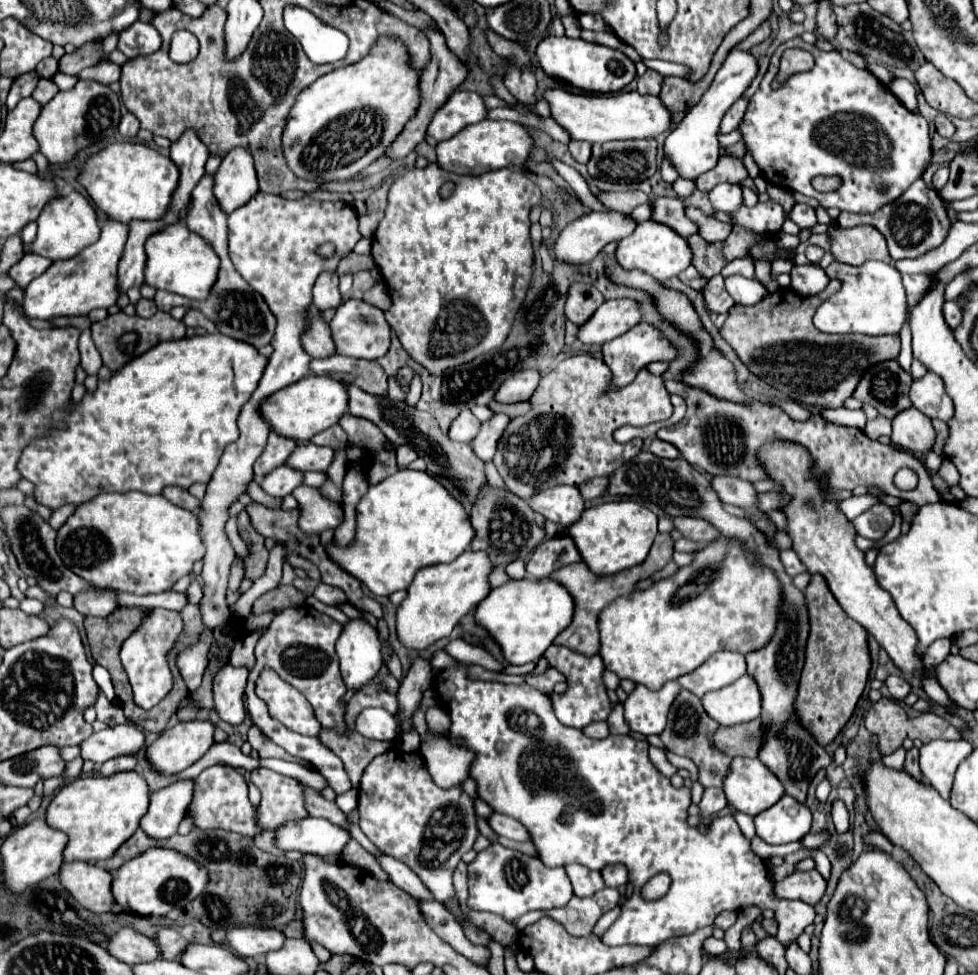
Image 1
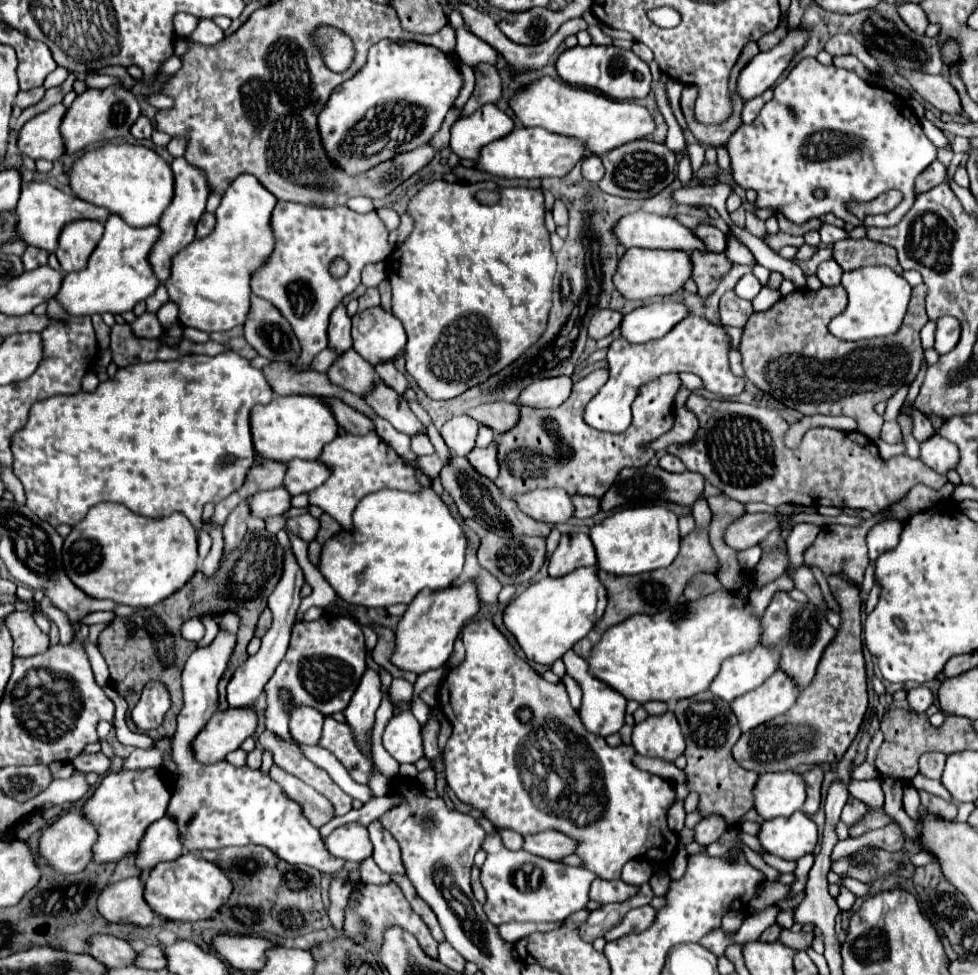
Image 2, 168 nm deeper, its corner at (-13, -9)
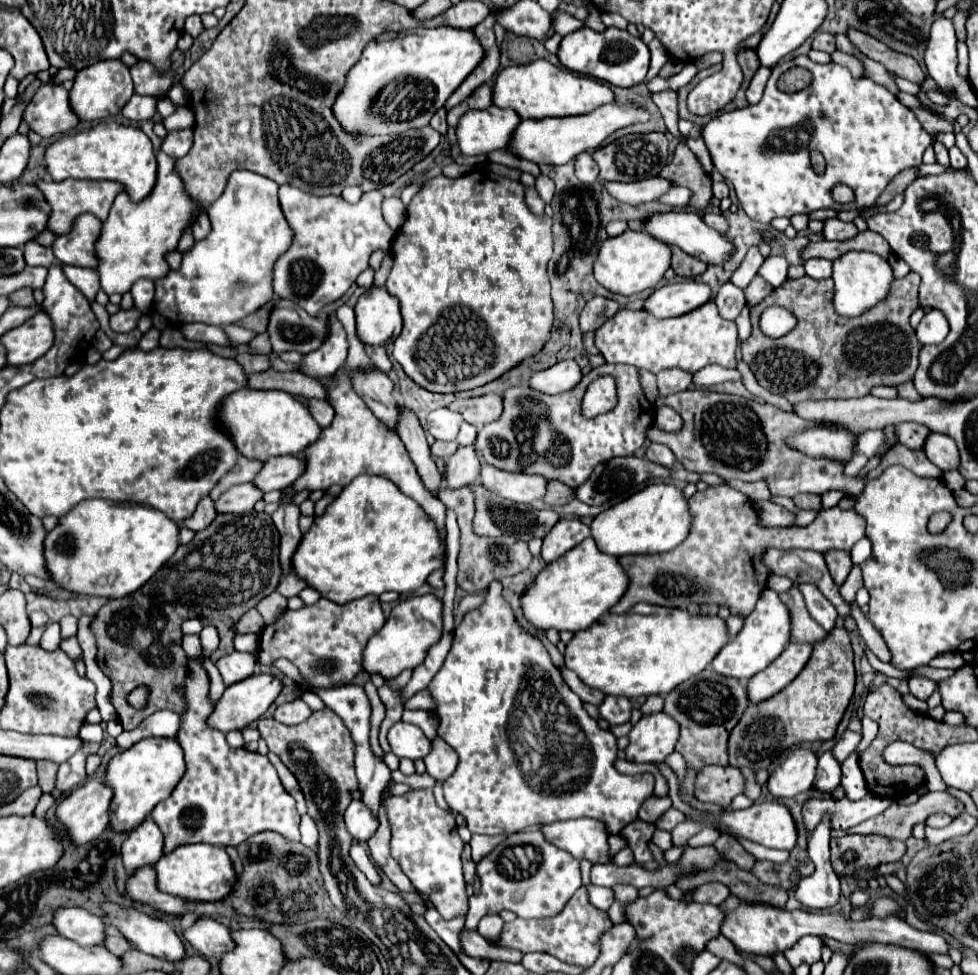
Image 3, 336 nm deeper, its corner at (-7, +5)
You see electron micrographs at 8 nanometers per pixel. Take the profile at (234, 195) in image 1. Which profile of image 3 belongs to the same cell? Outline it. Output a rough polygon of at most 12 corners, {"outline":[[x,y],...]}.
{"outline":[[234,170],[210,234],[154,282],[172,324],[226,326],[274,294],[278,184]]}

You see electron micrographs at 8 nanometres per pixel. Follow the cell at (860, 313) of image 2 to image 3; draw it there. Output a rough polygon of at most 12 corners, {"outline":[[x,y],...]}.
{"outline":[[872,252],[834,260],[834,310],[856,318],[884,302],[894,282]]}

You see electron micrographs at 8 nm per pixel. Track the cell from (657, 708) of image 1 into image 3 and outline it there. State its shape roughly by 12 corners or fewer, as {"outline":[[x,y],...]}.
{"outline":[[666,712],[634,724],[630,762],[662,762],[674,752],[680,726]]}

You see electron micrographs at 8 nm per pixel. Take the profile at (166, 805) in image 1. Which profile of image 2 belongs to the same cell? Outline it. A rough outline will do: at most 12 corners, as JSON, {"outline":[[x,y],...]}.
{"outline":[[172,818],[150,824],[136,852],[140,872],[182,854]]}

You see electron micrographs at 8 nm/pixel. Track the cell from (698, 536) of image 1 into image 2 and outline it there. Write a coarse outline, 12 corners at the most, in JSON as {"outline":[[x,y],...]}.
{"outline":[[744,514],[724,540],[734,550],[758,546],[780,522],[774,514]]}

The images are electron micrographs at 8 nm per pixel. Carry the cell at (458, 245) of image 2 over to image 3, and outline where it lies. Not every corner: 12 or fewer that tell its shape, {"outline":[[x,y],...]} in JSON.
{"outline":[[426,180],[392,240],[394,360],[446,394],[536,354],[552,218]]}

